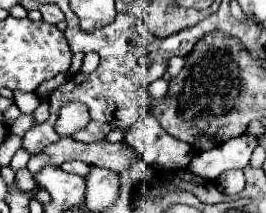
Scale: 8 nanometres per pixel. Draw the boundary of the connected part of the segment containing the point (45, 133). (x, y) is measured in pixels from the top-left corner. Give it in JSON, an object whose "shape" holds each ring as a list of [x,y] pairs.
{"shape":[[[53,111],[47,121],[39,123],[37,127],[33,127],[33,129],[29,129],[29,131],[25,133],[21,147],[27,149],[29,155],[37,155],[37,153],[41,153],[47,145],[59,141],[59,135],[57,135],[57,131],[55,131],[55,127],[53,127],[53,125],[55,125],[55,115],[57,115],[57,111]]]}

